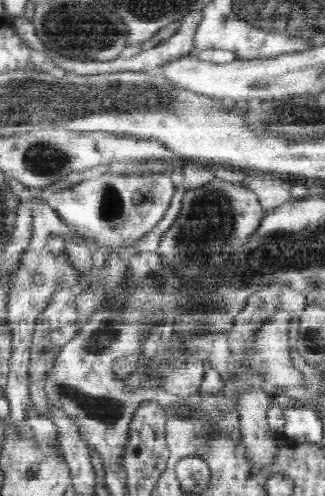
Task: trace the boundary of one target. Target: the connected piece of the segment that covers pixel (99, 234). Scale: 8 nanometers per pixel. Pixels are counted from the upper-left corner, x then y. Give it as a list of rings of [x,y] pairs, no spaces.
[[[108,174],[87,179],[92,180],[88,186],[71,186],[54,192],[46,200],[78,237],[84,236],[87,243],[96,238],[98,247],[119,250],[134,246],[160,222],[172,203],[175,187],[168,174]]]

